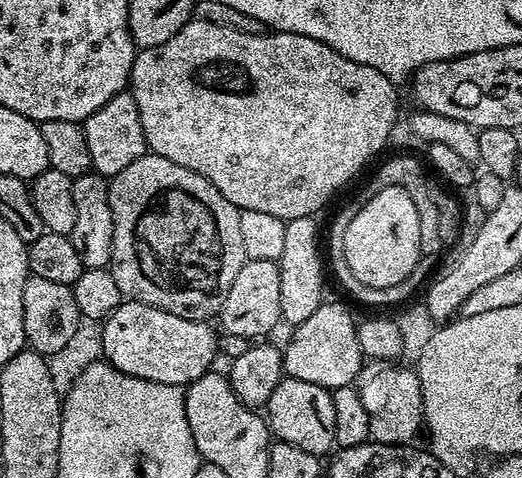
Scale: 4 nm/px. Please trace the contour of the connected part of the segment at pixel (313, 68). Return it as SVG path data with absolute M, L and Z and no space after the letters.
M197 16L184 24L184 28L180 28L180 32L172 36L172 40L164 40L164 44L156 44L147 50L139 49L135 53L134 65L130 67L128 90L136 100L136 108L140 108L140 124L144 128L147 147L153 153L172 160L172 164L180 164L180 168L188 168L204 176L239 211L269 212L271 216L282 218L286 223L300 216L317 215L317 210L341 186L348 185L385 148L386 141L398 122L399 87L390 79L387 71L377 70L368 62L352 60L349 56L336 52L321 38L304 36L293 30L275 30L261 34L240 32L236 28L212 24Z

